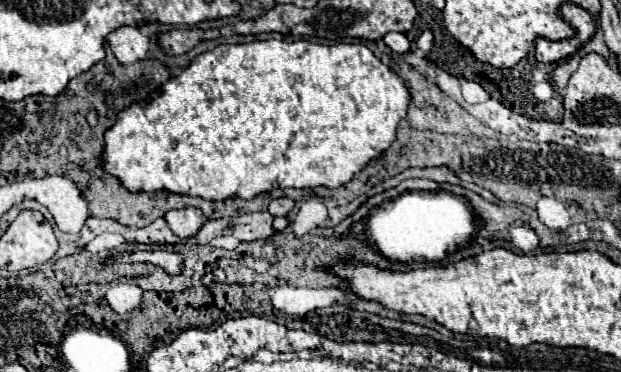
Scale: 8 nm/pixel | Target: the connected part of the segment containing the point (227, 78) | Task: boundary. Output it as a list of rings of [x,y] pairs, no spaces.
[[[265,39],[265,41],[251,41],[241,45],[217,45],[213,51],[201,53],[193,59],[193,63],[177,77],[173,77],[169,83],[163,85],[161,95],[145,105],[131,105],[129,109],[121,111],[117,115],[117,123],[105,133],[105,151],[103,151],[103,169],[115,175],[129,191],[161,191],[167,189],[171,193],[181,195],[195,195],[211,201],[227,199],[227,197],[241,197],[241,199],[253,199],[259,193],[271,191],[275,187],[339,187],[353,179],[373,157],[381,155],[385,149],[391,147],[397,135],[399,121],[405,119],[405,113],[409,109],[411,93],[405,85],[405,79],[399,77],[395,71],[391,71],[381,59],[373,55],[371,49],[367,49],[363,43],[339,42],[335,45],[319,45],[305,39],[299,41],[281,41],[281,39]]]

